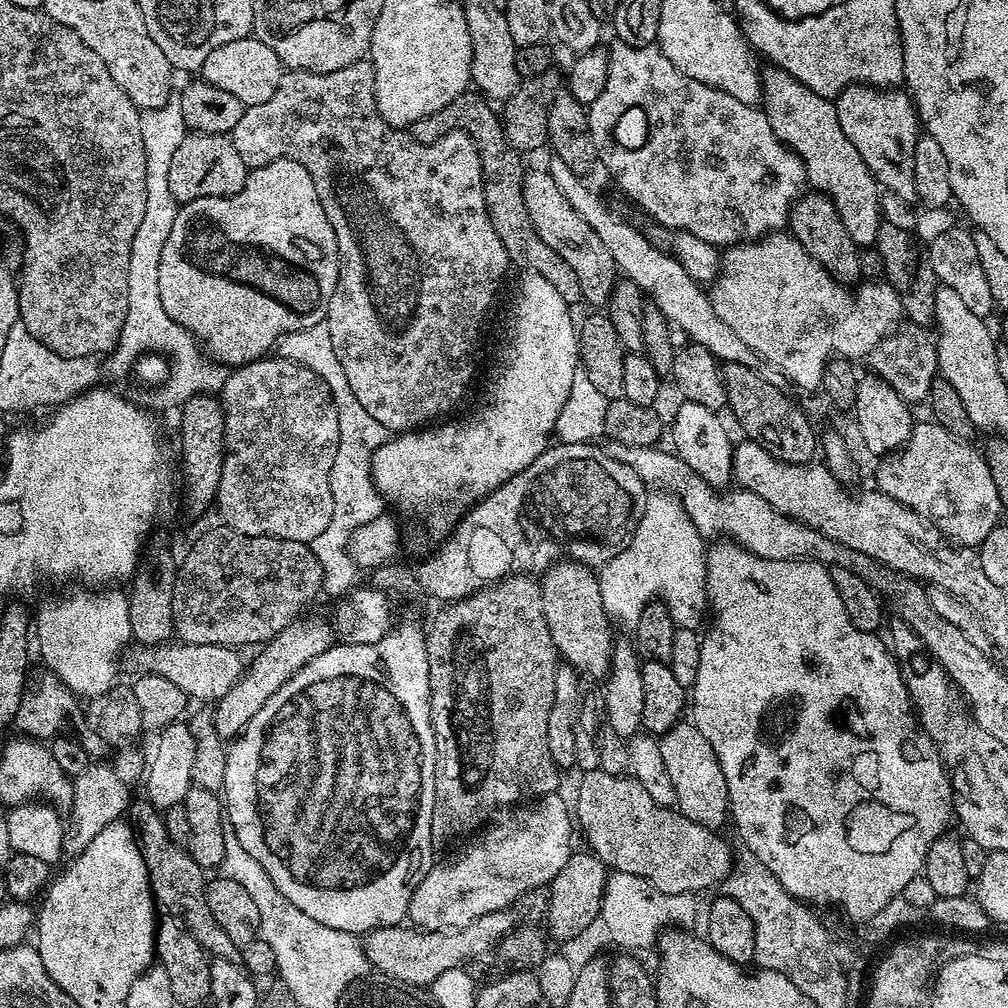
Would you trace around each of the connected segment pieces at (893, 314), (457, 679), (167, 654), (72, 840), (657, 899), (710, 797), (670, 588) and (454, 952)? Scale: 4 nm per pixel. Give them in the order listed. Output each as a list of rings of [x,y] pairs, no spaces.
[[[778,231],[773,232],[770,236],[761,236],[760,239],[753,240],[746,244],[731,245],[731,247],[723,253],[718,277],[716,277],[716,280],[710,285],[710,299],[714,306],[714,314],[718,314],[718,318],[722,318],[722,322],[726,322],[726,326],[730,326],[730,330],[734,330],[734,334],[738,334],[738,338],[742,338],[742,342],[746,342],[746,346],[750,350],[754,350],[761,361],[769,360],[790,383],[797,384],[798,387],[805,388],[806,391],[812,392],[820,388],[822,374],[826,370],[829,360],[833,358],[843,358],[856,362],[859,361],[859,356],[860,359],[866,358],[880,345],[881,340],[883,340],[888,333],[895,332],[898,325],[901,323],[902,317],[904,316],[904,307],[898,298],[898,294],[888,283],[864,282],[861,283],[855,291],[856,290],[857,292],[851,296],[851,294],[848,293],[851,291],[849,291],[845,285],[839,284],[809,252],[796,241],[795,236],[785,234],[783,231]]]
[[[528,574],[506,576],[503,580],[496,581],[495,584],[488,584],[477,592],[463,596],[460,600],[445,603],[441,607],[444,609],[433,618],[432,625],[427,625],[426,639],[428,661],[430,662],[430,714],[432,715],[432,729],[436,735],[436,789],[434,790],[434,814],[430,818],[430,834],[432,835],[432,843],[437,849],[444,848],[447,844],[454,843],[455,840],[461,839],[460,841],[463,841],[465,838],[471,837],[481,827],[479,824],[495,808],[504,808],[507,804],[516,806],[521,802],[528,802],[533,798],[555,793],[559,789],[556,787],[560,784],[562,772],[550,758],[550,746],[546,738],[546,722],[550,722],[550,706],[554,706],[554,674],[558,667],[558,653],[554,646],[554,638],[550,638],[550,626],[546,626],[540,584],[532,580],[535,579]]]
[[[169,642],[166,644],[137,644],[123,653],[122,668],[136,676],[164,676],[174,682],[193,701],[215,702],[223,698],[230,688],[240,681],[246,660],[234,648],[223,648],[220,644],[186,644]]]
[[[120,750],[115,753],[116,761],[113,764],[89,763],[84,772],[75,777],[72,785],[72,803],[70,811],[72,817],[67,817],[64,829],[64,851],[69,857],[76,856],[90,842],[94,842],[97,834],[102,834],[106,826],[117,823],[120,816],[129,809],[128,784],[141,779],[146,772],[146,756],[140,752],[128,752],[132,750]]]
[[[611,871],[607,878],[607,884],[603,890],[603,902],[600,905],[599,919],[601,925],[604,924],[613,942],[618,944],[622,950],[634,950],[630,948],[646,948],[655,945],[661,931],[669,928],[684,928],[690,926],[696,916],[695,897],[688,893],[666,894],[665,891],[658,890],[656,886],[651,886],[640,876],[628,873]]]
[[[691,722],[675,724],[669,732],[659,737],[662,750],[662,762],[666,762],[666,774],[670,774],[670,782],[674,784],[676,795],[675,807],[690,822],[698,822],[713,830],[719,829],[723,820],[729,819],[728,791],[726,778],[722,774],[722,766],[706,738]]]
[[[671,494],[649,495],[646,510],[642,510],[642,518],[628,545],[610,562],[599,565],[604,609],[617,625],[635,626],[638,614],[659,598],[670,610],[677,628],[699,629],[709,611],[707,569],[705,537],[686,514],[684,505]]]
[[[511,911],[487,912],[469,924],[453,926],[447,930],[421,930],[416,926],[373,928],[363,937],[362,943],[369,965],[379,975],[407,984],[431,986],[438,974],[467,965],[467,960],[476,960],[487,952],[489,955],[497,942],[517,924],[517,917]]]

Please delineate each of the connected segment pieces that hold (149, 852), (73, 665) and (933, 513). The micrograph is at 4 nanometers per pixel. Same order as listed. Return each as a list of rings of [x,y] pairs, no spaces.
[[[136,801],[131,805],[130,816],[135,826],[135,834],[139,842],[143,861],[148,870],[148,885],[152,887],[152,899],[156,907],[163,915],[178,918],[194,938],[198,938],[198,946],[202,946],[209,957],[218,960],[239,961],[242,950],[222,931],[222,926],[210,914],[210,906],[206,903],[206,872],[194,862],[187,849],[178,846],[178,842],[172,839],[167,832],[163,815],[157,811],[155,805],[147,801]]]
[[[119,587],[86,590],[90,592],[76,592],[61,600],[48,600],[37,616],[35,613],[34,636],[40,639],[43,667],[54,673],[77,697],[103,696],[117,683],[117,660],[129,647],[132,631],[128,597],[116,588]]]
[[[935,422],[913,423],[910,438],[903,448],[879,461],[875,487],[899,504],[933,521],[949,541],[976,548],[1001,523],[998,486],[990,474],[985,453],[971,443],[955,440]]]

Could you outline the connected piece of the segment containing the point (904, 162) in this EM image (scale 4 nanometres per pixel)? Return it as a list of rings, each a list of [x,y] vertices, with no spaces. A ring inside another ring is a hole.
[[[851,84],[849,88],[844,88],[836,97],[834,103],[838,114],[838,123],[842,126],[842,131],[846,133],[846,138],[854,142],[854,150],[862,154],[862,162],[874,174],[877,184],[883,190],[894,190],[898,198],[909,202],[916,200],[916,187],[914,186],[914,146],[918,138],[922,135],[922,125],[920,117],[916,114],[916,106],[912,103],[912,97],[907,91],[901,92],[895,87],[873,88],[871,84]]]

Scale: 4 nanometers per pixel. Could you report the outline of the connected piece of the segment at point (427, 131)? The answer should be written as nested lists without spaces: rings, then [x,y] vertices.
[[[469,90],[463,92],[454,102],[442,106],[434,114],[426,118],[418,118],[410,126],[412,136],[423,144],[433,144],[451,132],[465,132],[474,142],[474,146],[480,155],[482,162],[482,174],[484,175],[484,197],[486,198],[486,210],[490,214],[490,222],[498,238],[502,238],[502,246],[506,246],[506,254],[513,265],[516,264],[524,272],[542,274],[554,290],[558,290],[569,306],[576,306],[584,300],[582,285],[574,270],[563,258],[558,258],[542,238],[538,238],[538,230],[534,230],[534,222],[530,222],[530,214],[526,214],[526,198],[522,198],[522,182],[526,165],[523,164],[521,153],[516,151],[504,133],[501,117],[492,108],[493,105],[479,91]]]

